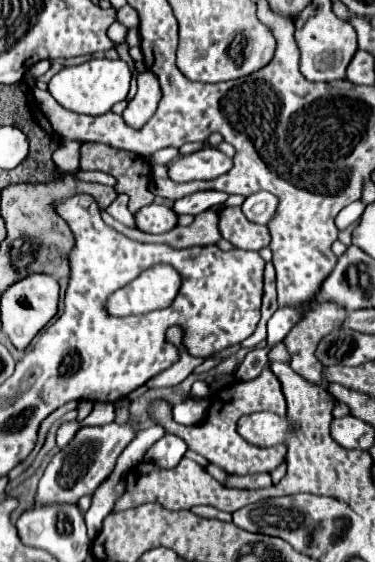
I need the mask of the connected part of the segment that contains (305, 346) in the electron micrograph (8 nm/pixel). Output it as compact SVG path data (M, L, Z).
M326 304L326 312L302 312L302 320L282 340L290 354L290 366L294 372L326 386L324 366L318 362L314 350L316 342L336 328L342 328L348 318L348 310L338 304Z

